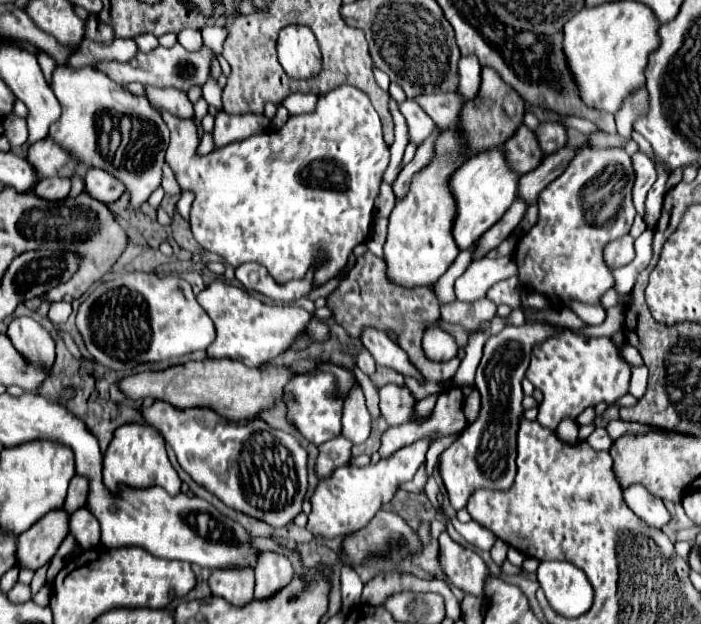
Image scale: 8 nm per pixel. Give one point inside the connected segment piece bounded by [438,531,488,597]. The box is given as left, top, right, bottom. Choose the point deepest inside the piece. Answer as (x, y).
(464, 568)

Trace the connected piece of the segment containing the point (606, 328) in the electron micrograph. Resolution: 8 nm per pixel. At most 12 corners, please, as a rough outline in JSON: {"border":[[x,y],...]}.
{"border":[[620,304],[606,310],[601,325],[570,329],[584,337],[611,337],[621,330],[625,311]]}

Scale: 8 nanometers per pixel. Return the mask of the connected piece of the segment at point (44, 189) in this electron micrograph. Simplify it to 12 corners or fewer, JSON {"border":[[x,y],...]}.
{"border":[[40,179],[34,193],[60,201],[70,193],[70,179]]}

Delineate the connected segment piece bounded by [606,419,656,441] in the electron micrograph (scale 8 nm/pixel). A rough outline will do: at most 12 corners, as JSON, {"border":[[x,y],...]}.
{"border":[[618,419],[610,421],[610,439],[616,441],[624,433],[638,433],[640,429],[656,429],[650,425],[628,423]]}

